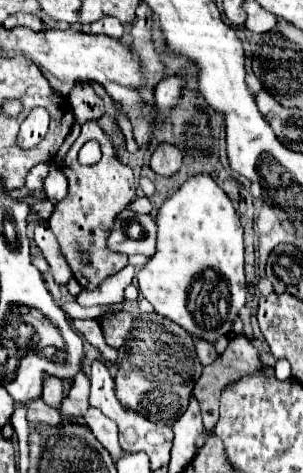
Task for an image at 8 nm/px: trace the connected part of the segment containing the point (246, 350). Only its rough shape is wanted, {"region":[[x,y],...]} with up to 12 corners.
{"region":[[245,336],[203,368],[193,396],[203,424],[213,430],[219,394],[229,382],[261,368]]}

